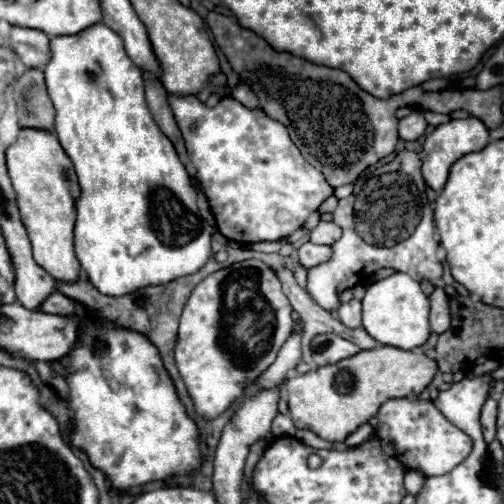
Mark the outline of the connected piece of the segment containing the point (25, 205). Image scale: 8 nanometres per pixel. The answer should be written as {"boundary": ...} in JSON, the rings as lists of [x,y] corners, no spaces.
{"boundary":[[[22,128],[16,142],[6,150],[8,174],[14,184],[22,222],[28,230],[34,260],[54,276],[54,280],[74,282],[80,272],[74,256],[74,222],[76,198],[80,194],[72,160],[62,150],[54,132],[38,128]]]}

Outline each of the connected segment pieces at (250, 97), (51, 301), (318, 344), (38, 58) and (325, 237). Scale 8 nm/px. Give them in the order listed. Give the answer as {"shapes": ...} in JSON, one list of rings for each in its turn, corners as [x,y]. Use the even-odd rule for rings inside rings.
{"shapes":[[[[240,84],[238,88],[232,90],[232,98],[236,98],[240,104],[244,104],[246,108],[260,108],[258,106],[258,98],[254,96],[254,92],[250,92],[250,88],[246,88],[244,84]]],[[[54,292],[40,304],[40,310],[46,314],[66,314],[68,316],[76,312],[76,302],[60,292]]],[[[320,334],[312,338],[312,358],[318,366],[336,364],[344,358],[354,356],[356,352],[360,352],[360,348],[338,334]]],[[[14,26],[10,32],[10,40],[12,50],[28,68],[40,68],[46,64],[46,60],[50,60],[50,48],[48,48],[50,40],[44,32]]],[[[320,222],[310,232],[310,242],[314,244],[334,244],[342,236],[342,230],[334,222]]]]}

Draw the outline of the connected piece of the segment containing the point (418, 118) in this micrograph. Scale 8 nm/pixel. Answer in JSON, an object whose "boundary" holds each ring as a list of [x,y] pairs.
{"boundary":[[[416,110],[416,112],[412,112],[410,116],[406,116],[406,118],[400,120],[398,136],[400,136],[402,140],[418,140],[418,138],[424,134],[424,130],[426,130],[426,120],[424,120],[424,116]]]}

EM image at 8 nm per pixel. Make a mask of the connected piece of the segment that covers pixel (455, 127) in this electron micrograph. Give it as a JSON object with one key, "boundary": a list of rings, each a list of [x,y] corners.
{"boundary":[[[466,118],[466,120],[450,120],[446,124],[440,124],[424,142],[424,148],[422,148],[422,176],[426,180],[426,184],[434,190],[434,192],[440,192],[446,184],[446,178],[448,178],[448,170],[450,166],[462,158],[464,154],[470,154],[470,152],[478,152],[482,150],[490,140],[490,134],[488,134],[488,128],[478,120],[478,118]]]}

